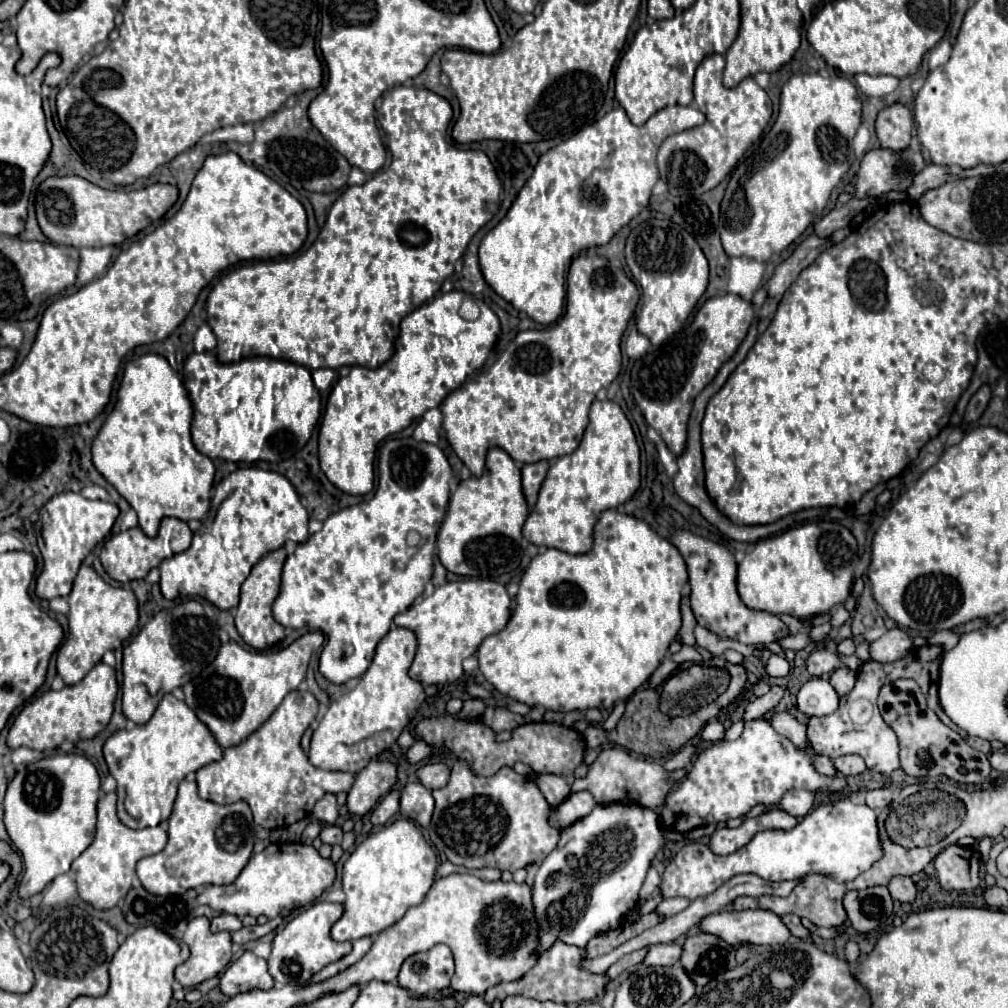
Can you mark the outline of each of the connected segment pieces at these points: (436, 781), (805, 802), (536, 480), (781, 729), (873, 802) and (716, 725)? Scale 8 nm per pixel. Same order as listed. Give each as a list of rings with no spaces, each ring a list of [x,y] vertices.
[[[431,761],[431,763],[425,763],[419,771],[419,781],[427,787],[427,789],[441,789],[447,785],[449,781],[449,767],[447,763],[443,761]]]
[[[787,791],[779,801],[777,807],[793,817],[805,817],[811,811],[815,795],[809,791]]]
[[[539,461],[539,463],[531,463],[531,465],[523,465],[521,469],[521,479],[523,479],[523,495],[525,501],[529,505],[529,509],[535,505],[535,497],[541,489],[543,477],[547,475],[549,463],[547,461]]]
[[[781,711],[781,713],[771,713],[767,717],[767,721],[773,725],[773,729],[781,735],[785,735],[789,741],[793,741],[797,747],[805,745],[805,739],[807,739],[807,725],[799,723],[793,715],[789,715],[787,711]]]
[[[881,787],[881,789],[873,789],[873,791],[867,791],[865,793],[865,801],[871,809],[875,811],[881,811],[883,807],[887,807],[891,803],[891,791],[887,787]]]
[[[709,721],[701,733],[701,737],[707,741],[707,743],[715,743],[715,741],[721,741],[725,735],[725,727],[719,723],[719,721]]]

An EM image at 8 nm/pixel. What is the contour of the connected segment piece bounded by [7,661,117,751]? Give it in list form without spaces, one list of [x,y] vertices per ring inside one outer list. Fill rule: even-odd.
[[[101,661],[79,683],[65,685],[61,691],[51,689],[31,699],[9,727],[7,745],[11,749],[29,747],[37,751],[49,751],[57,749],[65,739],[71,743],[77,743],[81,739],[93,739],[107,727],[113,713],[115,695],[117,695],[115,669]]]

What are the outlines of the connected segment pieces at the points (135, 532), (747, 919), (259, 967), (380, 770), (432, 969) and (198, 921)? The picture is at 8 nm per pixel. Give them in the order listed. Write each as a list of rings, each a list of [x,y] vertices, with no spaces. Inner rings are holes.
[[[165,517],[161,521],[157,537],[147,537],[139,527],[127,529],[123,533],[109,537],[105,541],[99,557],[111,579],[115,579],[119,583],[127,583],[133,579],[143,579],[149,573],[149,569],[157,567],[163,559],[171,557],[173,553],[183,553],[183,549],[187,549],[189,545],[191,545],[191,529],[187,527],[187,523],[181,519],[175,519],[175,517]]]
[[[765,909],[711,913],[699,921],[699,929],[703,933],[717,935],[729,945],[743,945],[743,941],[751,941],[753,945],[779,947],[791,935],[781,917]]]
[[[245,951],[237,961],[233,961],[221,975],[221,991],[227,997],[243,993],[243,989],[271,989],[275,985],[267,971],[267,961],[257,957],[253,951]]]
[[[373,759],[363,771],[357,773],[353,787],[347,793],[347,811],[351,815],[369,813],[377,801],[389,793],[391,785],[397,781],[397,769],[391,761]]]
[[[433,945],[425,953],[415,953],[405,959],[399,971],[399,985],[413,995],[443,991],[453,977],[453,955],[447,945]]]
[[[195,917],[183,935],[191,955],[175,969],[175,979],[185,987],[197,987],[201,981],[221,973],[231,961],[231,933],[211,933],[207,917]]]

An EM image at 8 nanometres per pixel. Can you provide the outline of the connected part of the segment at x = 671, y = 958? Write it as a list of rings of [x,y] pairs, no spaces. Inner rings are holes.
[[[671,943],[671,945],[653,945],[649,947],[643,965],[675,965],[679,961],[679,953],[681,953],[681,945]]]

